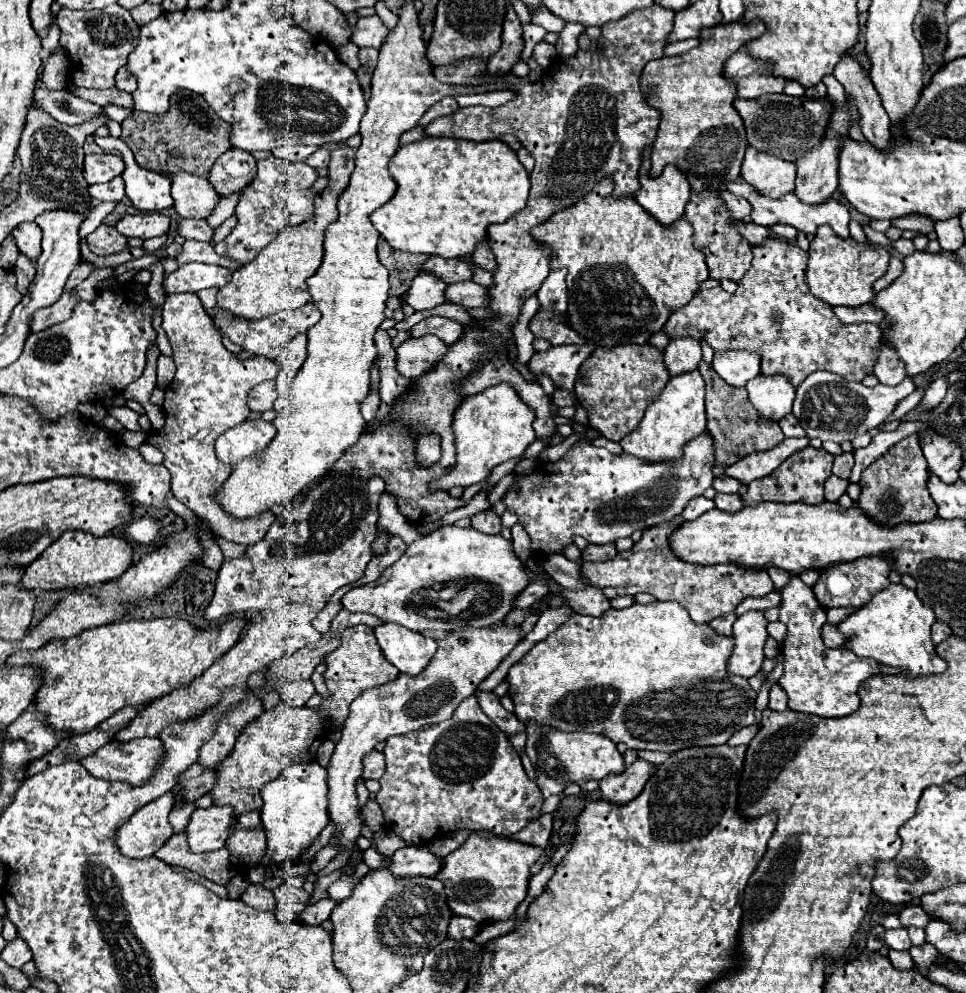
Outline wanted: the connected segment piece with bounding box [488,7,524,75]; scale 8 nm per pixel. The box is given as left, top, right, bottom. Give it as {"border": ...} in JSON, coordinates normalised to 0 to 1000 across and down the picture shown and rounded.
{"border":[[[526,7],[524,19],[522,19],[522,31],[520,31],[520,47],[513,57],[505,59],[505,69],[513,76],[528,74],[530,67],[538,61],[542,49],[542,39],[540,39],[540,25],[532,13],[530,7]]]}

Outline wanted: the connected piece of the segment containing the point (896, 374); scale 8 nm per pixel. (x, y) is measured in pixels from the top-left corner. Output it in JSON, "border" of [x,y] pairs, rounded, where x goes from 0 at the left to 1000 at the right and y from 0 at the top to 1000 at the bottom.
{"border":[[[915,339],[911,341],[911,358],[905,364],[905,378],[909,380],[911,386],[915,388],[930,388],[938,376],[936,376],[936,364],[932,364],[928,360],[928,355],[923,355],[923,351],[919,351],[919,347],[915,347]]]}

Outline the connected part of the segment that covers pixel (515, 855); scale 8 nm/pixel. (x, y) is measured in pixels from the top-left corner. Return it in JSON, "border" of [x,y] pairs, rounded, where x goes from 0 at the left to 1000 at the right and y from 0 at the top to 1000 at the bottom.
{"border":[[[489,839],[472,857],[460,863],[460,871],[451,881],[462,895],[464,911],[470,921],[487,923],[497,932],[522,927],[534,921],[534,913],[547,899],[549,873],[563,855],[545,851],[524,843],[499,843]]]}

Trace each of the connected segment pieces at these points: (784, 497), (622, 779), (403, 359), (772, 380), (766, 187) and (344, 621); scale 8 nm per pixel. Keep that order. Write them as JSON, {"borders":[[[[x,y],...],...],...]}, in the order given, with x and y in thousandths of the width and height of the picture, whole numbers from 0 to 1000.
{"borders":[[[[832,450],[830,454],[818,458],[805,472],[801,472],[795,480],[783,482],[774,488],[772,498],[768,498],[770,509],[783,509],[789,505],[803,505],[803,507],[834,507],[834,509],[849,509],[853,507],[853,484],[861,476],[863,460],[853,452]]],[[[658,764],[652,772],[646,774],[646,778],[638,780],[629,780],[621,787],[621,799],[625,805],[634,807],[634,809],[650,809],[656,803],[660,803],[660,799],[667,795],[669,787],[673,784],[677,776],[677,770],[667,766],[667,764]]],[[[439,337],[433,341],[420,341],[412,351],[412,374],[418,380],[437,380],[443,374],[447,374],[447,370],[451,366],[455,366],[455,362],[460,360],[460,355],[464,353],[464,347],[453,341],[451,337]]],[[[785,378],[772,388],[776,406],[783,414],[799,424],[807,424],[820,414],[822,388],[812,378]]],[[[774,146],[768,164],[768,178],[793,198],[810,198],[822,192],[824,166],[797,154],[787,154]]],[[[354,613],[354,615],[348,619],[348,623],[344,625],[342,635],[340,635],[329,648],[321,648],[321,650],[317,650],[315,654],[311,654],[308,658],[300,658],[300,660],[292,662],[290,666],[282,668],[282,670],[277,672],[277,676],[275,676],[275,684],[288,686],[288,688],[321,684],[321,680],[325,678],[327,670],[329,670],[340,658],[344,658],[346,654],[352,652],[354,635],[356,635],[358,631],[364,631],[364,629],[371,629],[371,627],[389,631],[389,629],[393,629],[395,625],[393,625],[391,621],[385,621],[385,619],[379,619],[379,617],[360,617],[358,613]]]]}

